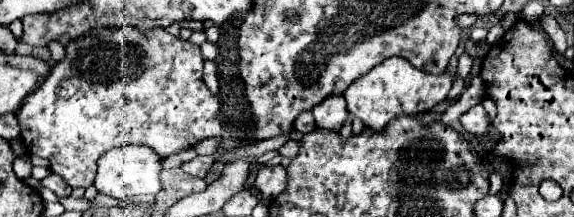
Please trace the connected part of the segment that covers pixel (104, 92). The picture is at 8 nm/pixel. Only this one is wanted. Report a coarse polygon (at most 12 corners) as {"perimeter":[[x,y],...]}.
{"perimeter":[[156,27],[72,39],[18,121],[88,187],[118,145],[222,133],[200,47]]}

